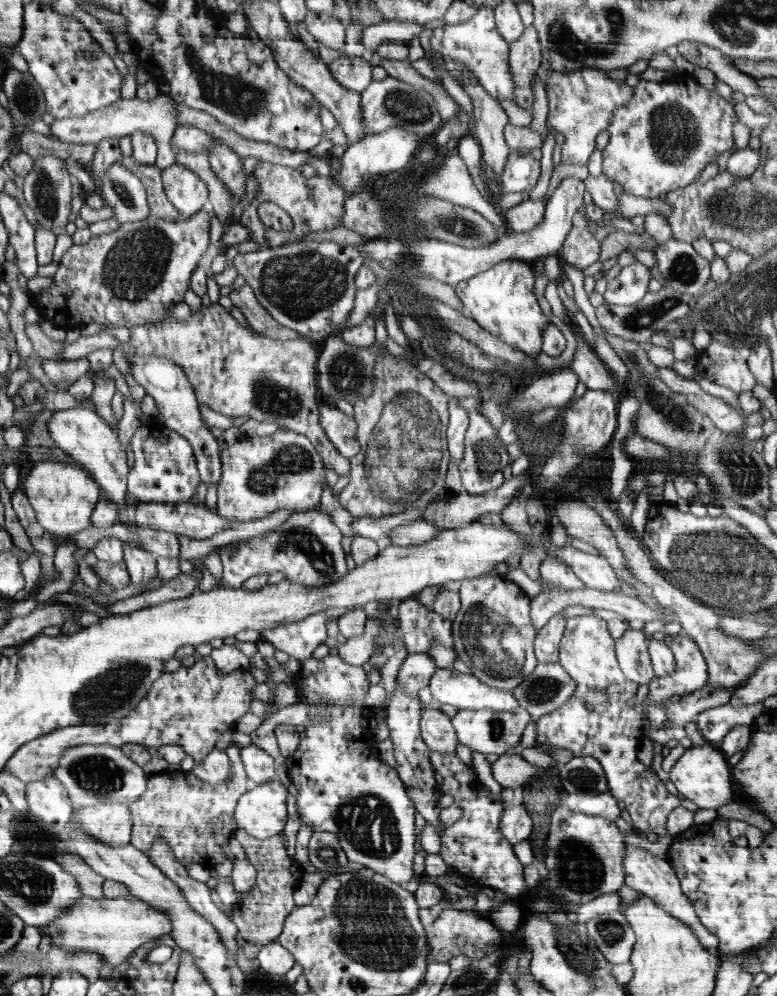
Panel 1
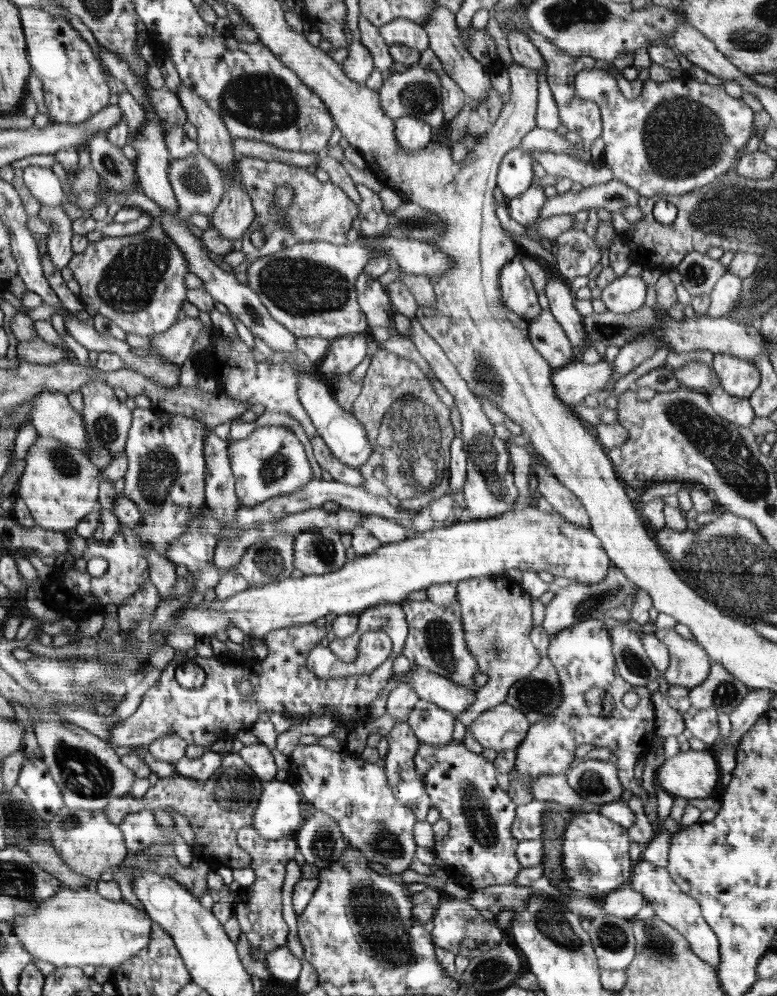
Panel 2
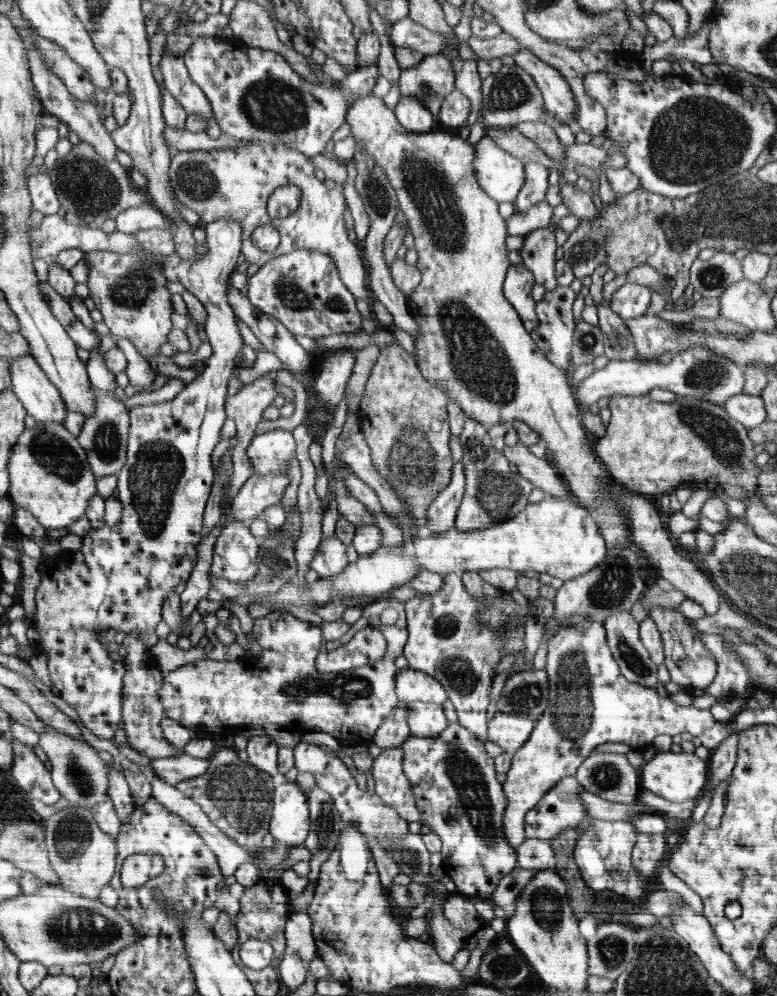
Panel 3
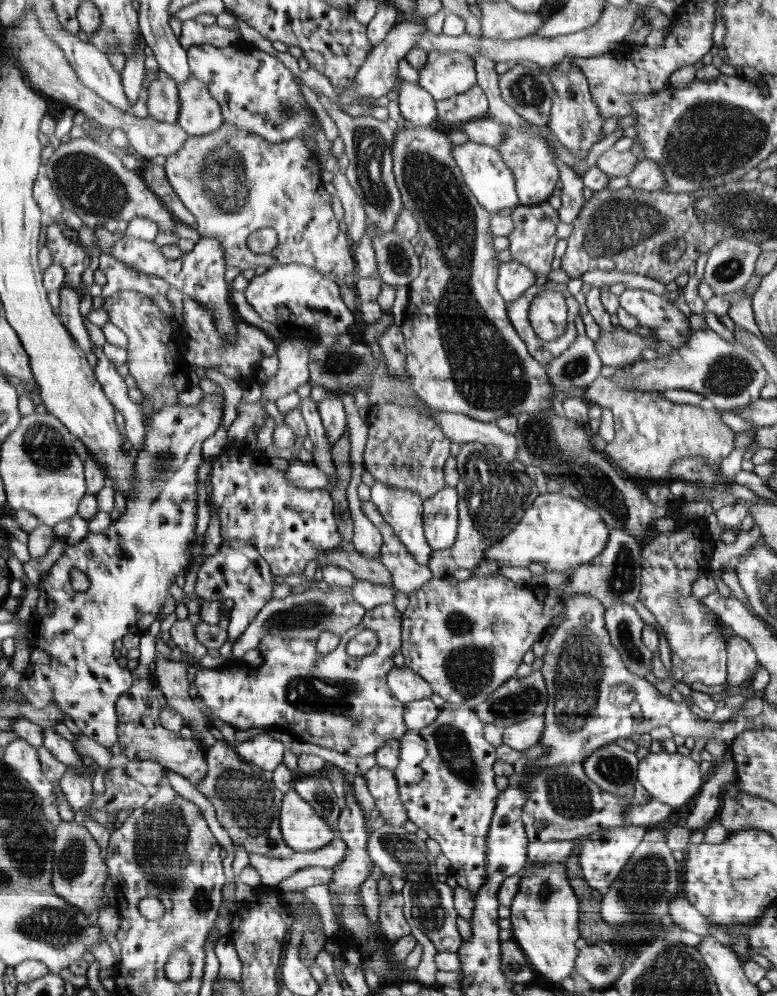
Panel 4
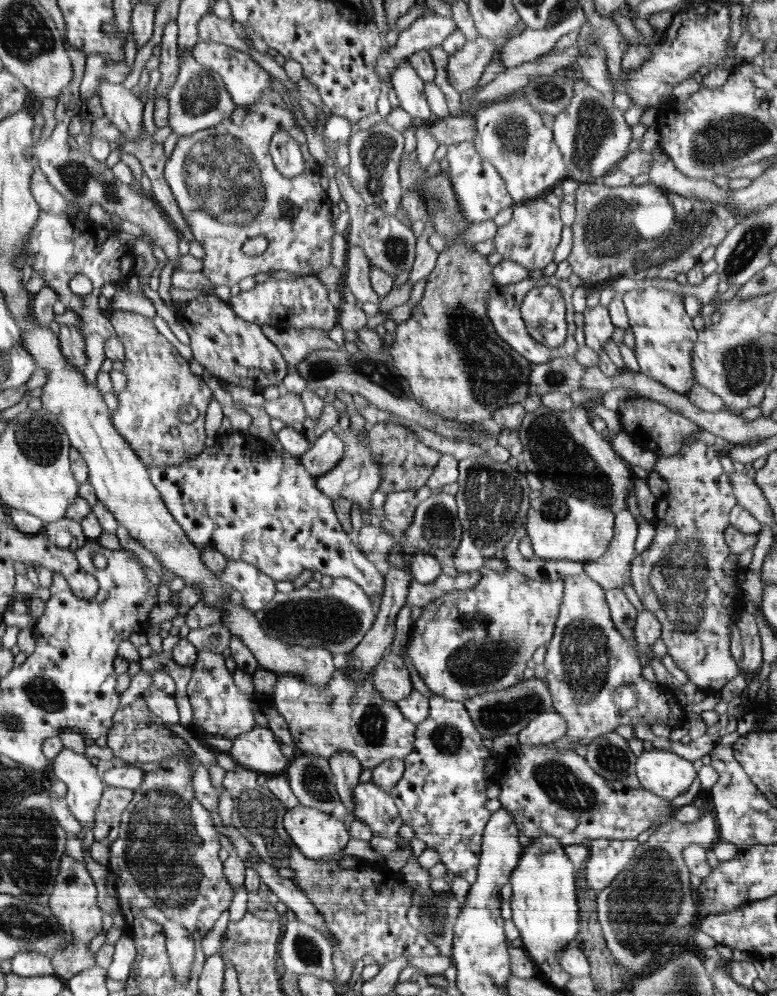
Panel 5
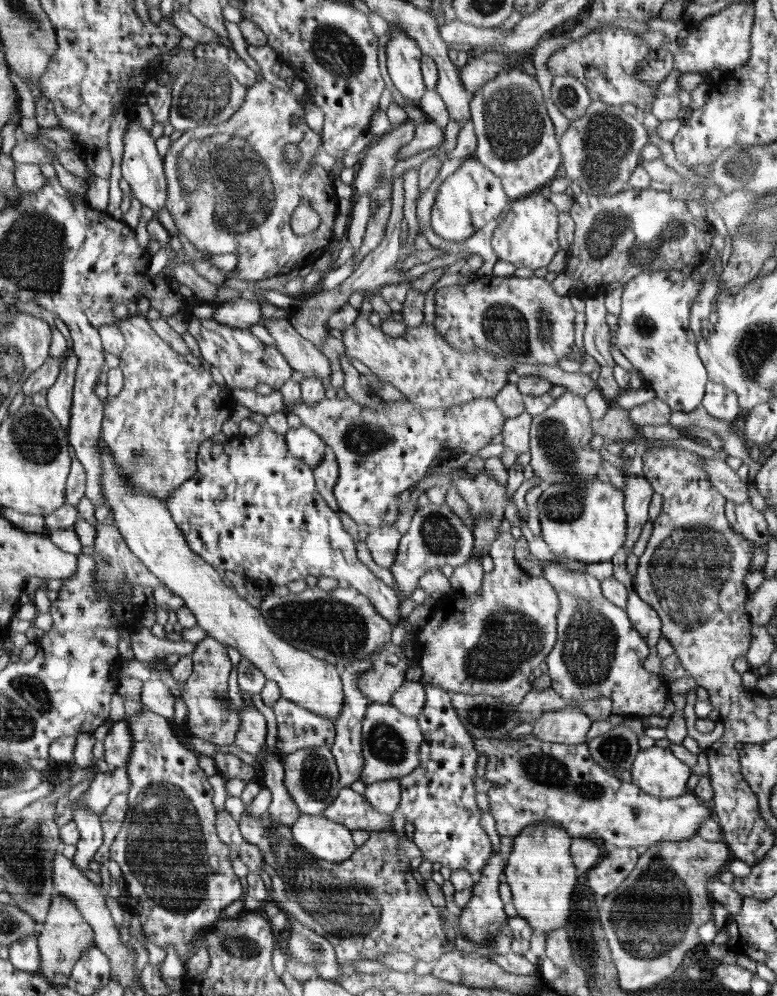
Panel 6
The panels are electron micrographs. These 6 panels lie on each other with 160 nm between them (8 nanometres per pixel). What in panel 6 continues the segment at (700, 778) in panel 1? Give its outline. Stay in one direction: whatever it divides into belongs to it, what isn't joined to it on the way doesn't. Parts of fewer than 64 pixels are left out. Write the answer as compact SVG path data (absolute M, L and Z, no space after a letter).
M660 746L641 750L635 757L631 768L632 783L640 790L653 797L676 798L686 794L689 789L687 782L690 780L691 768L681 762L672 752Z

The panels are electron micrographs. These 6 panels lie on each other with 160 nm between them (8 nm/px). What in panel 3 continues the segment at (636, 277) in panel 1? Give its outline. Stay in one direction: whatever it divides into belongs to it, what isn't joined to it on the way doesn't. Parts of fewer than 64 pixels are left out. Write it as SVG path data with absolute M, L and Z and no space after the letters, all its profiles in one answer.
M626 282L616 289L609 306L624 320L641 317L646 315L651 296L652 292L648 287Z

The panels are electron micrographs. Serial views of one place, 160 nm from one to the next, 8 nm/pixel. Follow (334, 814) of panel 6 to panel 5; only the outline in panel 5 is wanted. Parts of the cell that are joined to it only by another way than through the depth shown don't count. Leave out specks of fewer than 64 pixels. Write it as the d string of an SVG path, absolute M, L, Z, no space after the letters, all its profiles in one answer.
M372 780L360 783L355 789L355 810L350 819L360 819L370 826L374 835L398 836L403 820L390 793Z

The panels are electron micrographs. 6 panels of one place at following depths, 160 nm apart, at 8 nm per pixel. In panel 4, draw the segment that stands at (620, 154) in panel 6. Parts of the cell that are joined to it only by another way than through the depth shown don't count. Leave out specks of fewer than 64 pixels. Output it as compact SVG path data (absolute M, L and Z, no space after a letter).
M565 61L560 62L548 76L554 89L548 126L562 146L575 156L576 162L587 160L594 144L606 138L602 134L605 120L591 99L587 78L576 65Z

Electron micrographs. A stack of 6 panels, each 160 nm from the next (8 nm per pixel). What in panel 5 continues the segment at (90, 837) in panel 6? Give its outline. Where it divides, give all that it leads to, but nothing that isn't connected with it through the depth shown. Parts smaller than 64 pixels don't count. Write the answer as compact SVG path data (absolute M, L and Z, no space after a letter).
M66 747L50 764L52 773L67 787L65 799L76 820L93 831L95 810L106 787L98 768L82 754Z

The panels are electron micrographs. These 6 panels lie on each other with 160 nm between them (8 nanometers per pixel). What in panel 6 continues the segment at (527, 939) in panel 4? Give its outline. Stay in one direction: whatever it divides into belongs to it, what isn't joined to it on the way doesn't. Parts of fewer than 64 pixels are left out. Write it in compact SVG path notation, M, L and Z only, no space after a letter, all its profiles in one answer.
M535 822L514 836L514 846L505 865L506 884L518 916L540 934L565 928L567 924L570 900L579 877L570 854L571 840L563 826L550 822Z

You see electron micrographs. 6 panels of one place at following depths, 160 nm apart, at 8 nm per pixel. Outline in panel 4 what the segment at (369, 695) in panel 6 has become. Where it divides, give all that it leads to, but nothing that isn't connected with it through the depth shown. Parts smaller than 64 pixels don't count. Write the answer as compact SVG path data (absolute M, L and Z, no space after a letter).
M395 667L388 675L388 684L394 697L403 703L414 700L430 699L432 688L424 678L421 678L414 670L406 667Z

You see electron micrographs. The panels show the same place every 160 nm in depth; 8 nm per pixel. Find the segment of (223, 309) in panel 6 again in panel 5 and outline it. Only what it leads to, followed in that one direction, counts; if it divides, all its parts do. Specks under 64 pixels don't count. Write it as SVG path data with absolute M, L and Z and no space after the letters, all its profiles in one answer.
M306 275L294 280L270 279L249 291L240 291L239 295L231 297L228 303L240 318L257 325L270 326L279 331L291 331L304 327L329 331L338 322L338 310L330 302L324 284L316 275Z

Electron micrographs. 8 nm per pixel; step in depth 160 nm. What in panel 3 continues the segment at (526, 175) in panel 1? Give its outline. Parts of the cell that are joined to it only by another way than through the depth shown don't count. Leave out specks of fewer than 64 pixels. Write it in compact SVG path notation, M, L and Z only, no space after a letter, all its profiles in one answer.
M483 137L474 146L474 174L486 194L496 202L514 204L525 185L525 166L516 156Z

